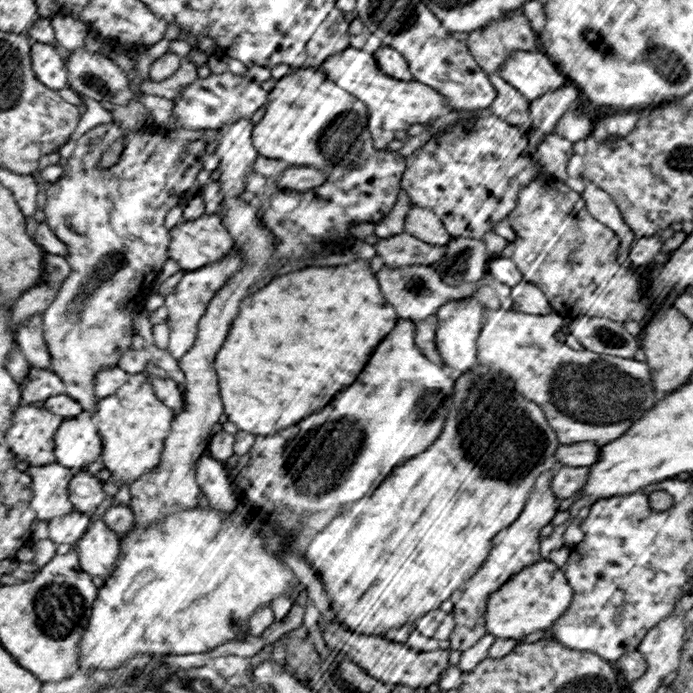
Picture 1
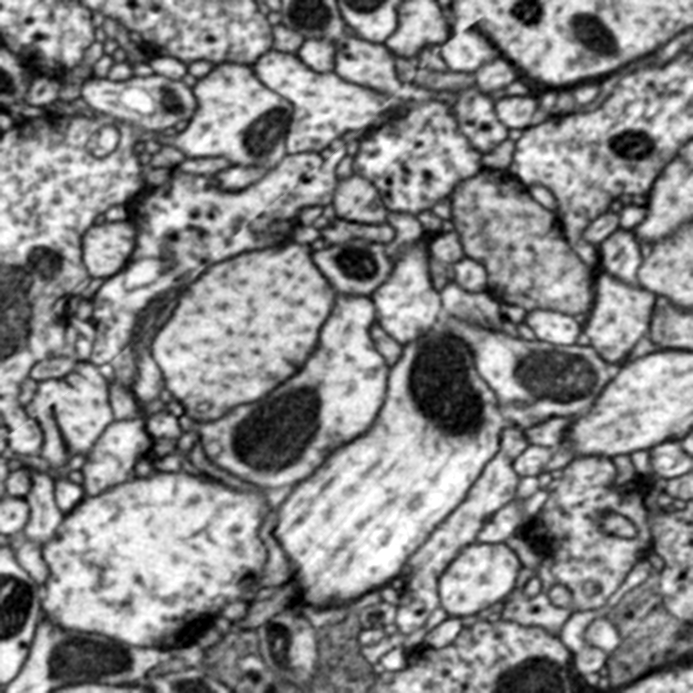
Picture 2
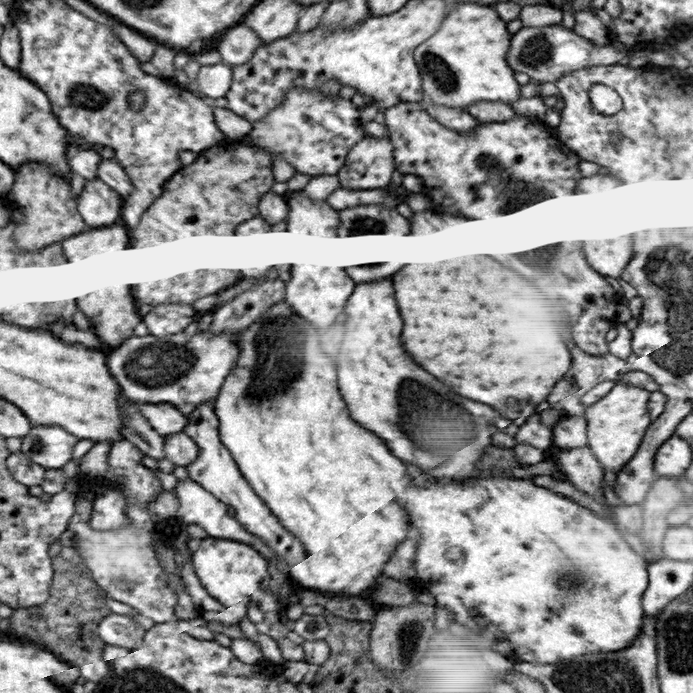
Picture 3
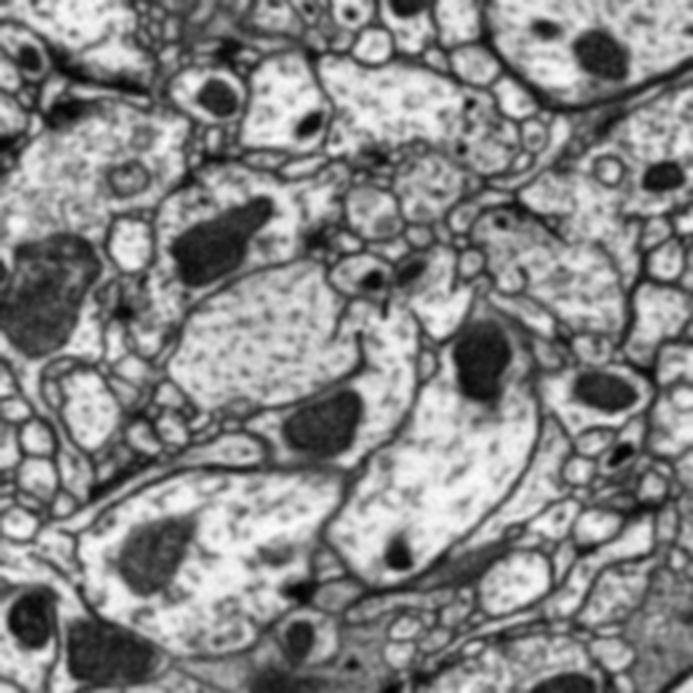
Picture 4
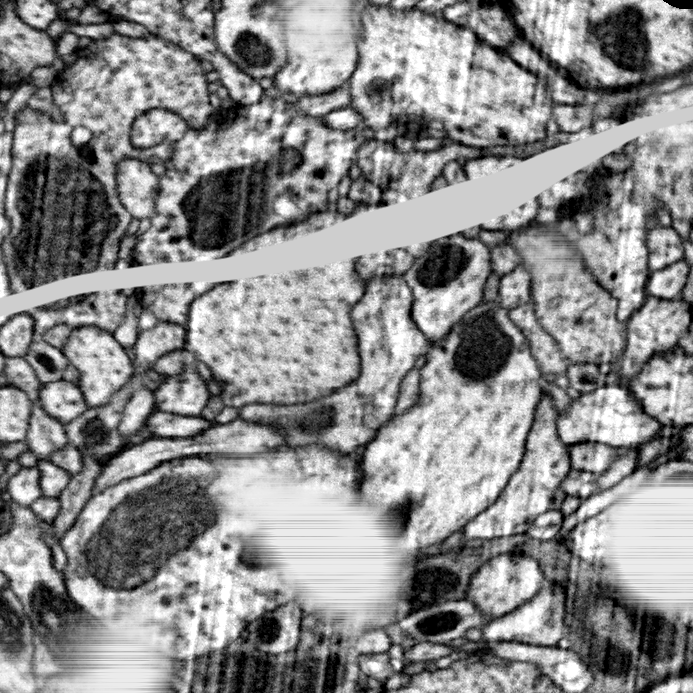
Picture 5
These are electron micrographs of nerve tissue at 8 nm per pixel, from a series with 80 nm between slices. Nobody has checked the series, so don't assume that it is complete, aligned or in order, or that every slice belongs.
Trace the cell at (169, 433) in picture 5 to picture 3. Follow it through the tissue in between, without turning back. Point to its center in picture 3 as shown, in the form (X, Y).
(570, 433)

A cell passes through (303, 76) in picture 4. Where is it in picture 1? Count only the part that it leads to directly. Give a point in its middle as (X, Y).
(311, 122)

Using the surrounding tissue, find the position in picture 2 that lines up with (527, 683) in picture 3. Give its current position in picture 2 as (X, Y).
(156, 670)

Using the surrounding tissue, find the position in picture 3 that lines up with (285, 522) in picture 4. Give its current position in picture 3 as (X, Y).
(437, 520)

